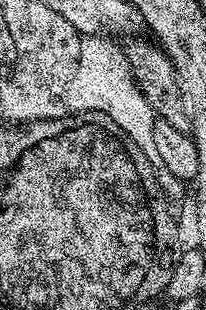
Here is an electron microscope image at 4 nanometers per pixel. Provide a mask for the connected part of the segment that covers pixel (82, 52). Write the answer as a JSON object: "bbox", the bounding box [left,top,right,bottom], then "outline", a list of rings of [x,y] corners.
{"bbox":[65,34,179,192],"outline":[[[86,34],[82,37],[81,47],[79,48],[79,64],[71,84],[67,88],[65,97],[66,111],[82,114],[83,112],[103,112],[103,116],[111,116],[135,144],[147,156],[151,168],[155,172],[157,182],[161,189],[166,192],[172,192],[176,186],[179,186],[179,180],[163,164],[163,156],[159,156],[159,148],[155,144],[155,132],[153,123],[155,115],[151,104],[143,96],[141,87],[135,77],[135,71],[131,65],[131,58],[128,53],[121,51],[121,46],[109,36],[101,34]]]}

